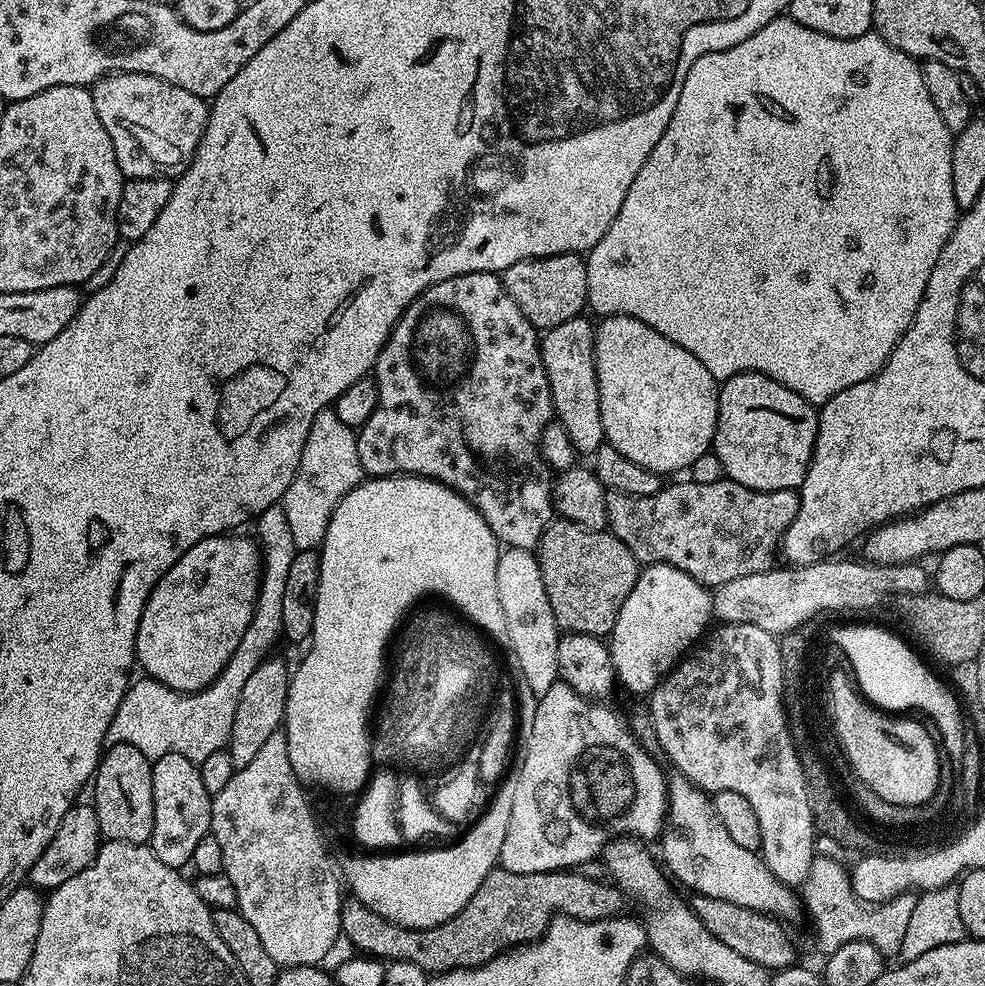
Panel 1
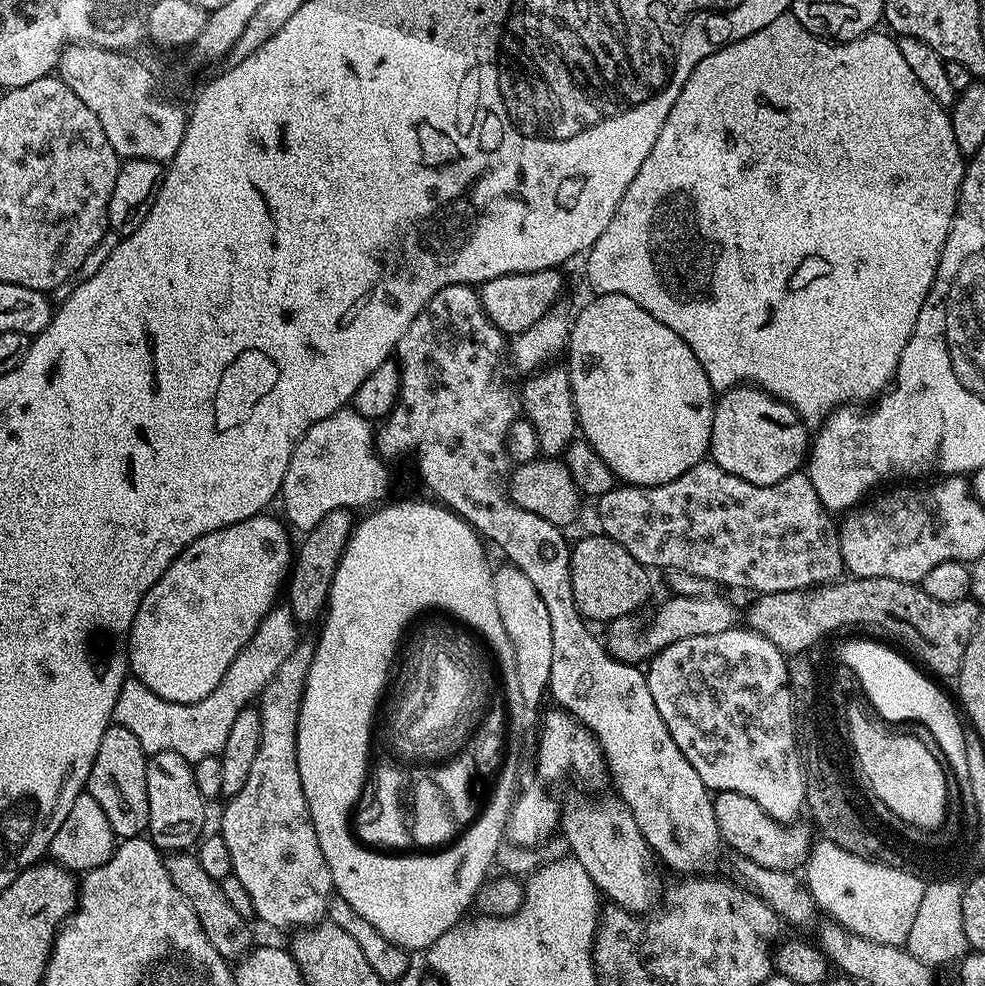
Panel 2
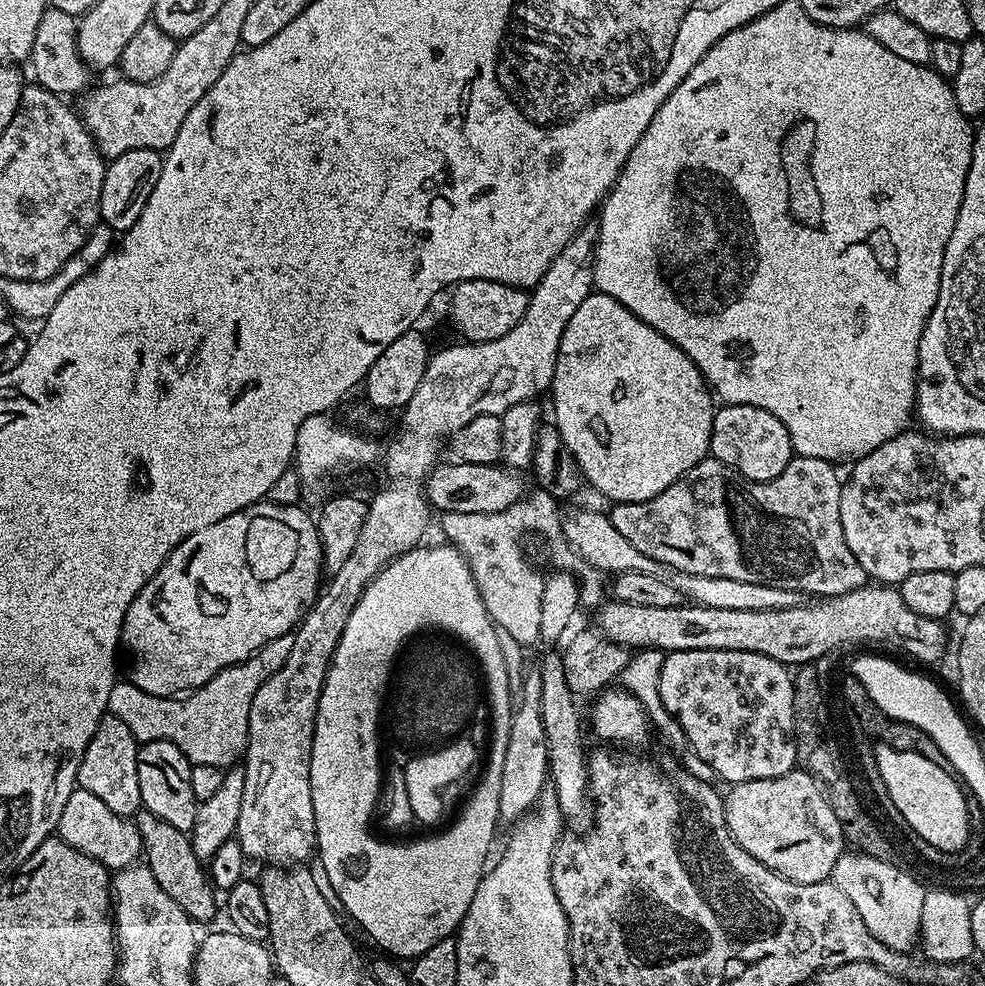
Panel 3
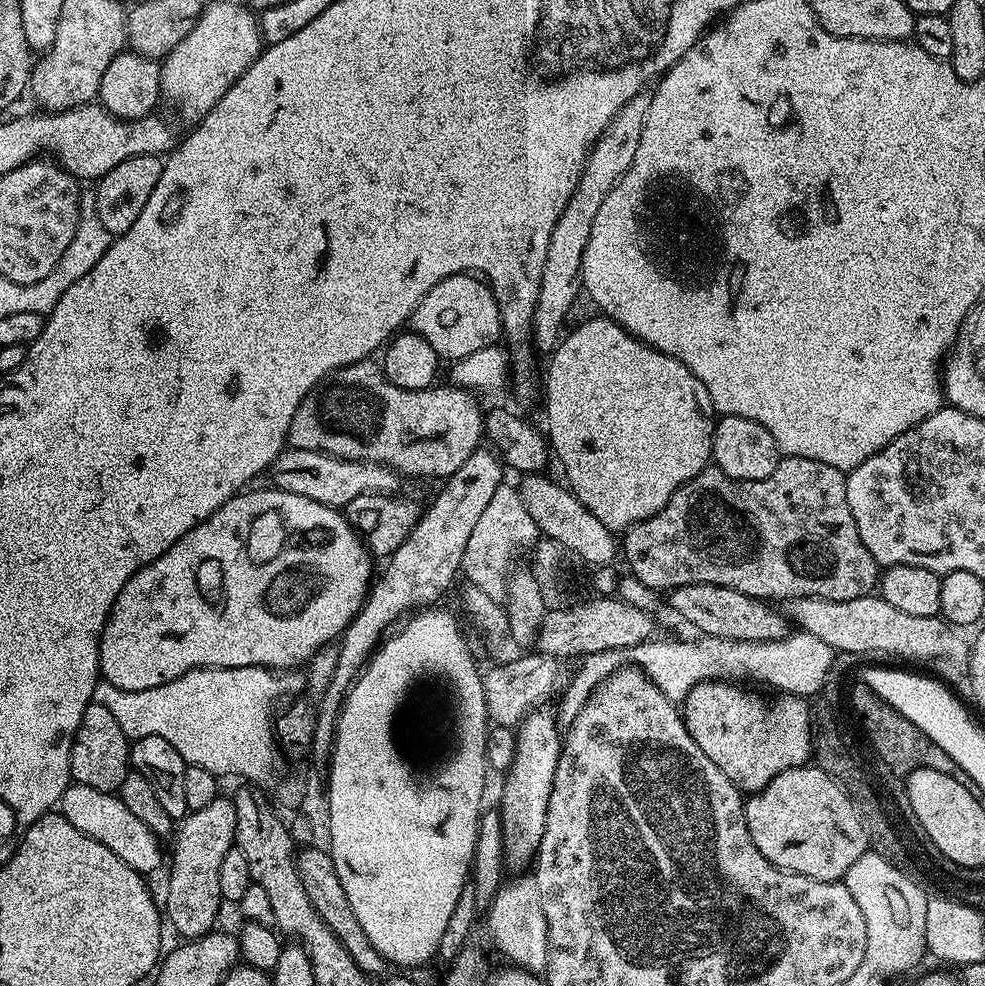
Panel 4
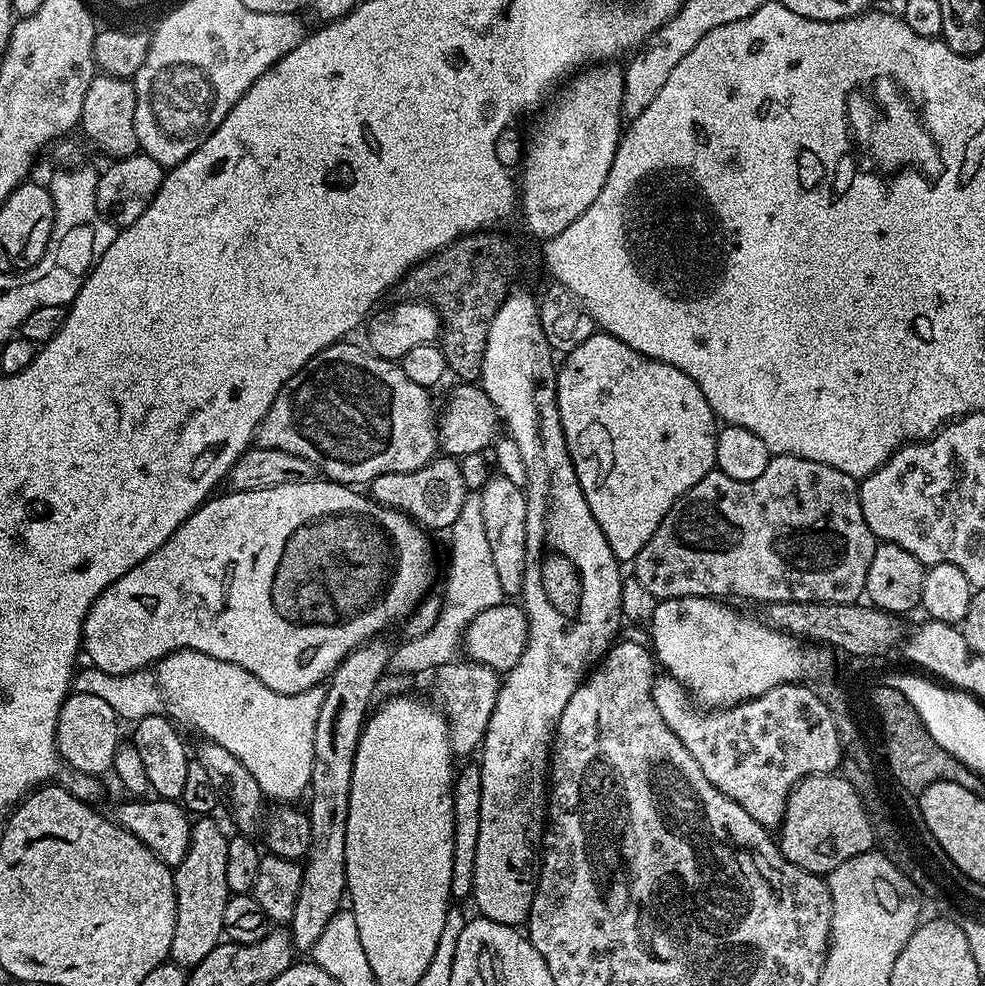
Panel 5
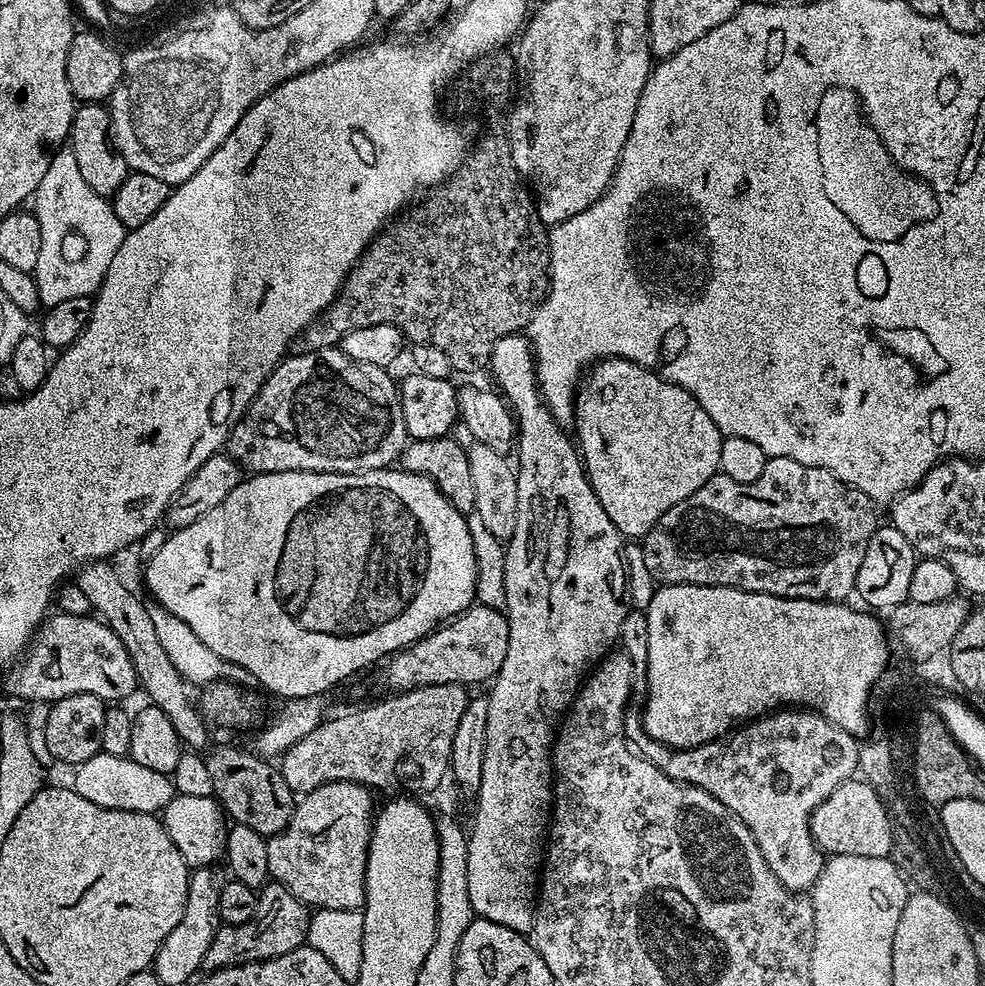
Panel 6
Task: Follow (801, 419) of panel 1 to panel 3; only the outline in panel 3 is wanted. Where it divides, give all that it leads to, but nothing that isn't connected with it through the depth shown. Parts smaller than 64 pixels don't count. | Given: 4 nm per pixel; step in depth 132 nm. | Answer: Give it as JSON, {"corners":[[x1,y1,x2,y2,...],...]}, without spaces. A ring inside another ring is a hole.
{"corners":[[724,404,715,409,712,418,712,437,710,438,711,459,722,462,727,468,732,468,745,480,773,480,786,470,793,458,790,434,786,434,786,426,774,418,774,414,762,410,758,406,742,406,741,404]]}

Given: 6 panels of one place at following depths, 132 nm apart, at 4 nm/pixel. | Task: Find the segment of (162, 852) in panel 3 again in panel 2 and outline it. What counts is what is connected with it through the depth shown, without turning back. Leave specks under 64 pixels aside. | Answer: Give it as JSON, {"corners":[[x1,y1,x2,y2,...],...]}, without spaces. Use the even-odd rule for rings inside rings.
{"corners":[[191,851,171,853,165,859,164,865,170,874,170,880,178,890,182,890,182,898,190,902,194,914,198,914,198,922,202,922,202,930,206,930,206,938,210,938,210,943,214,945,214,950,222,954,222,958,229,962,239,962,252,951,254,941,252,941,252,928,249,921,234,906,230,906,226,894,222,894,220,881,210,878,206,870,202,870,202,862]]}

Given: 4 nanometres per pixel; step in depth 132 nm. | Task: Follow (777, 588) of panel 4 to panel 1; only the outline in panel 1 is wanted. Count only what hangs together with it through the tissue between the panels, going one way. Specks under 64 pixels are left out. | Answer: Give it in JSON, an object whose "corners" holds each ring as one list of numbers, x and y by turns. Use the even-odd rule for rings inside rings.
{"corners":[[727,478,720,480,684,480,681,484,661,487,649,496,631,496,621,492,606,491,606,514,612,535,625,544,641,565,669,564,694,578,709,590,721,584,734,582,734,578,746,578,746,574,758,574,770,570,778,560,778,545,784,532,794,522,800,505,800,493,796,490,750,490]]}

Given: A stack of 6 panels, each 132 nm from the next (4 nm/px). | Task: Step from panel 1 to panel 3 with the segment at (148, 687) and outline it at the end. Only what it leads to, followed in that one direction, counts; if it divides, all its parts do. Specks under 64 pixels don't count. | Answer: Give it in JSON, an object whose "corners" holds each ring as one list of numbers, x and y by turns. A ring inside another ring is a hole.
{"corners":[[292,632,282,634,282,638,266,642,266,646,262,646,250,658,240,664,231,664,226,670,214,674,210,682,179,698,146,694,138,690,131,680,117,679,116,685,110,690,108,712,114,718,119,718,138,742,169,740,178,746,178,750,182,750,182,754,186,754,192,765,205,764,227,769,243,757,248,747,250,702,254,702,258,686,262,686,270,674,282,670,292,647]]}

